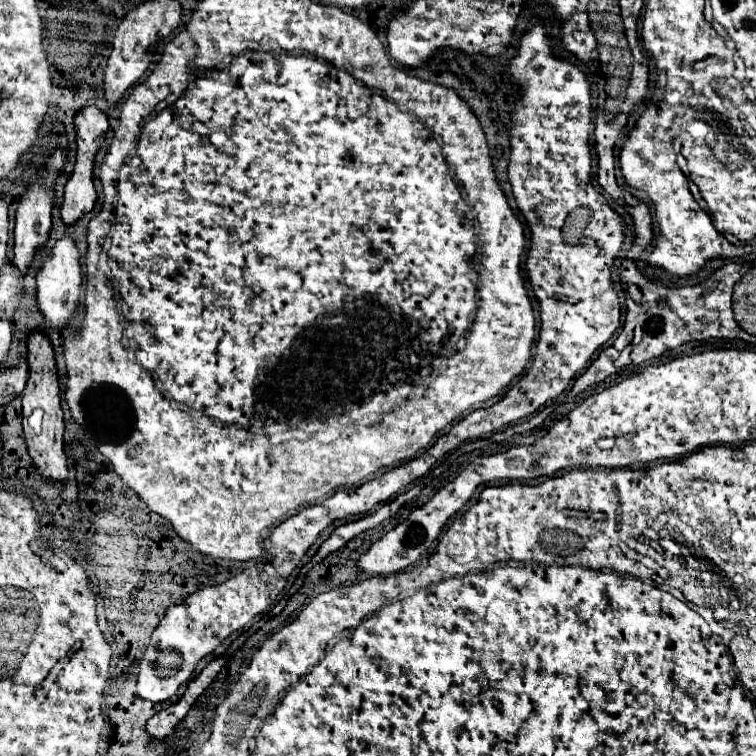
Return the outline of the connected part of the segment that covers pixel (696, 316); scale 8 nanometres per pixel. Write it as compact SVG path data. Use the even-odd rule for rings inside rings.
M623 260L619 272L623 282L633 282L641 290L641 300L635 302L629 294L625 294L625 326L623 334L631 338L631 362L641 364L651 358L661 356L665 350L673 350L687 344L699 341L702 338L727 338L727 340L745 340L751 342L751 336L737 326L731 310L731 288L741 280L743 272L749 270L749 264L731 262L719 268L709 280L695 284L695 286L663 286L649 282L643 278L633 260ZM681 298L681 300L679 300ZM703 308L703 310L697 310Z

